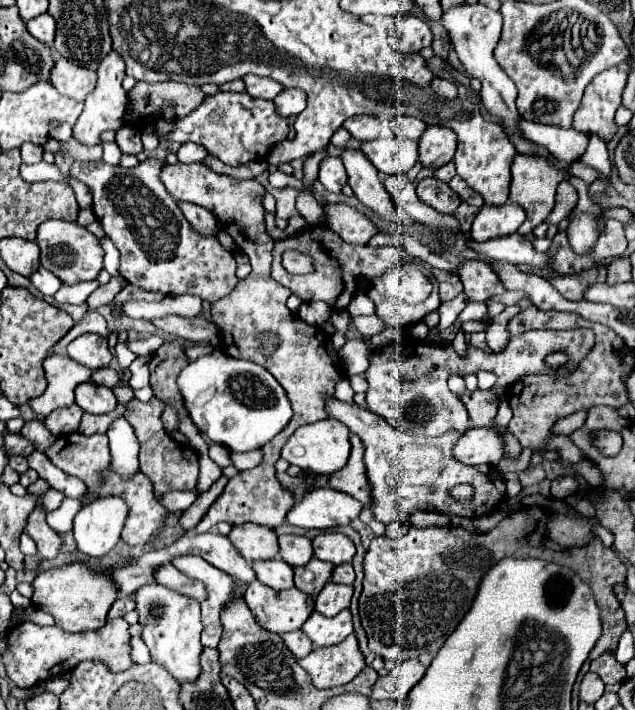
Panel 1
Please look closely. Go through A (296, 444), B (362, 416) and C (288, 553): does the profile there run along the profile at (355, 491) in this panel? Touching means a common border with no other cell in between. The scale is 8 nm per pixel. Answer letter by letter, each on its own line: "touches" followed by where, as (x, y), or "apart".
A: touches (347, 458)
B: touches (364, 465)
C: apart

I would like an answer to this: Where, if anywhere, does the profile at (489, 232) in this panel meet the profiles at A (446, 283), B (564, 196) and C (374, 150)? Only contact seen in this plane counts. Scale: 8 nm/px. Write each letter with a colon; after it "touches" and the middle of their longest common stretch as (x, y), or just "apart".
A: apart
B: apart
C: apart

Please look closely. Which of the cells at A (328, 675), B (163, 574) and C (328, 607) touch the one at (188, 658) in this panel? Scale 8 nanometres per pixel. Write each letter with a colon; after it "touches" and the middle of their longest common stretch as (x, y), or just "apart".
A: apart
B: touches (178, 591)
C: apart

